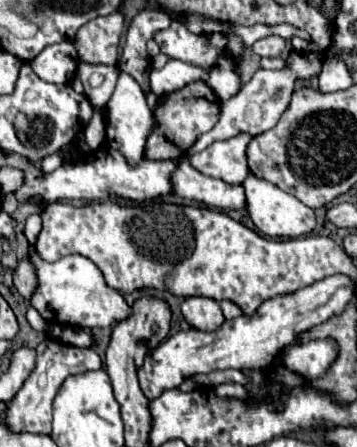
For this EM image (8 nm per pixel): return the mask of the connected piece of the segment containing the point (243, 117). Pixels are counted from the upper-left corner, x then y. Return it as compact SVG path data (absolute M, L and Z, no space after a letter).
M291 52L289 54L289 68L285 70L257 70L253 74L253 78L239 90L239 94L235 94L233 98L225 100L221 104L221 118L219 122L205 134L201 134L197 138L197 142L189 148L191 154L195 152L201 152L205 150L211 142L217 142L217 140L229 140L237 134L251 134L251 136L257 136L257 134L263 134L267 130L271 130L281 114L285 112L285 108L289 106L289 100L291 100L291 92L295 90L295 82L297 78L311 78L315 74L321 72L321 60L315 60L315 62L309 62L303 54L297 54L297 52Z

